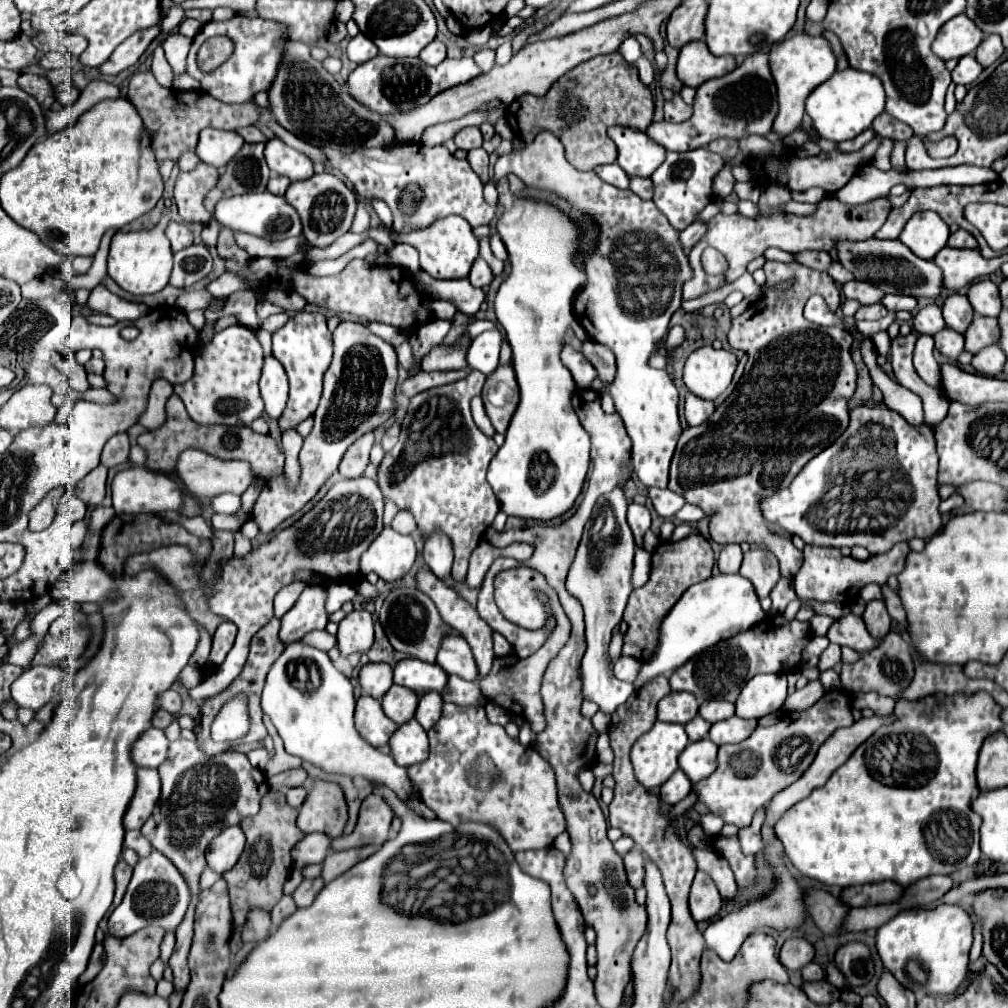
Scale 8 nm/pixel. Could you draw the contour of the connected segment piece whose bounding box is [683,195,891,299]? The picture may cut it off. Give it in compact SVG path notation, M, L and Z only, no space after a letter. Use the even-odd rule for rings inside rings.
M827 195L821 203L815 215L799 217L799 215L763 215L757 219L749 219L743 215L715 215L707 221L707 233L699 239L699 243L689 253L689 265L691 265L691 279L683 285L683 299L695 299L701 297L707 291L715 291L727 283L733 283L745 273L745 267L749 261L761 257L765 249L777 247L789 253L799 253L807 249L819 249L819 251L833 251L837 243L841 241L865 241L875 235L875 231L885 223L887 215L891 211L891 205L887 199L875 199L873 203L849 207L845 203L837 203L831 195ZM707 247L715 247L721 251L729 263L727 271L721 275L709 275L705 273L701 265L701 253Z

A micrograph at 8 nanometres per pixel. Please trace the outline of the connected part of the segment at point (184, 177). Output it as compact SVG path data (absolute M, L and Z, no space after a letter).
M201 163L197 171L179 173L175 183L175 203L185 223L207 225L211 221L213 215L205 209L205 197L219 183L219 177L219 171L205 163Z

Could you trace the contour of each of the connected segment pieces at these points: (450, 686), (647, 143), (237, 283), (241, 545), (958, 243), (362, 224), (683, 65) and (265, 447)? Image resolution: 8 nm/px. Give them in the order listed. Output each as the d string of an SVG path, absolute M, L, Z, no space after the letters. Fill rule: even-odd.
M451 675L445 691L441 693L443 701L455 703L455 705L463 705L467 707L470 705L481 705L481 690L479 684L475 682L465 681L457 675ZM453 693L453 695L449 695Z
M609 127L609 137L619 149L617 163L629 177L651 177L653 171L665 161L665 149L659 143L653 143L643 131L633 131L631 127Z
M223 273L223 275L217 279L217 283L211 281L211 283L207 285L207 289L209 289L213 295L217 295L217 297L225 297L225 295L229 295L229 293L235 293L235 291L241 291L241 289L251 289L251 287L247 287L243 279L239 279L239 277L235 277L235 275L229 275L229 273Z
M241 529L233 531L233 537L235 537L235 555L245 555L247 551L251 551L251 541L241 533Z
M957 229L955 233L951 233L947 245L949 247L977 247L977 241L975 241L975 237L969 231Z
M361 199L359 201L359 205L357 205L357 215L355 215L355 219L353 219L353 227L351 227L351 231L367 231L369 229L369 211L365 209L365 201Z
M691 41L681 47L677 61L677 77L683 81L683 85L699 87L713 77L727 75L735 67L737 65L733 57L717 57L707 49L705 41Z
M171 395L167 399L165 413L167 413L167 419L161 427L143 433L137 439L137 443L147 451L147 467L149 469L173 473L173 463L177 461L177 455L189 447L197 447L213 457L219 457L219 459L239 459L239 461L251 463L253 477L257 479L257 483L263 483L263 485L269 485L271 481L277 479L277 475L283 473L285 455L271 435L259 435L251 427L245 427L245 425L233 425L233 427L229 427L229 425L199 425L187 415L187 409L177 395Z

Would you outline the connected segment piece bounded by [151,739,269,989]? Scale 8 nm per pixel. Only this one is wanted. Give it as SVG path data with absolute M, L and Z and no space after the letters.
M179 739L173 741L169 747L167 761L159 767L161 775L161 819L153 831L151 845L161 851L171 863L181 871L185 877L191 903L189 909L177 927L177 945L169 959L169 967L173 969L173 985L177 989L185 989L189 985L189 965L187 955L193 941L193 915L199 901L199 879L205 863L205 849L215 835L231 825L239 825L245 817L257 815L261 809L261 799L269 791L267 779L261 771L253 769L245 753L227 753L227 755L213 755L207 757L197 749L193 741Z

